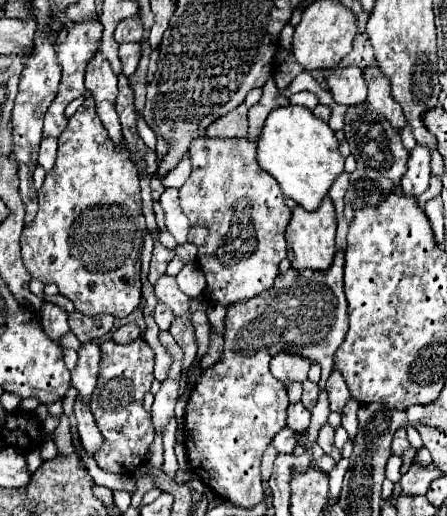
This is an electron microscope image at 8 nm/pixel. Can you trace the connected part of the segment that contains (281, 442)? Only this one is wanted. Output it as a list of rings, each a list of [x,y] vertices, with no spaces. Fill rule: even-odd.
[[[283,427],[271,441],[271,445],[277,449],[277,453],[293,453],[297,443],[297,435],[293,435],[293,431],[289,431],[289,427]]]

